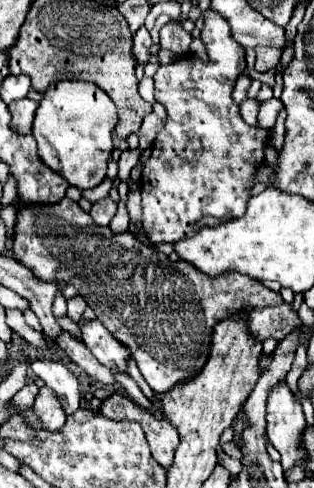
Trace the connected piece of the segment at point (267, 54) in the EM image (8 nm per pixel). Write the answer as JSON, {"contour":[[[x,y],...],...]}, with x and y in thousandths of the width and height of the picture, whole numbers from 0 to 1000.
{"contour":[[[815,96],[815,145],[841,150],[854,141],[873,141],[892,129],[898,105],[879,105],[866,96]]]}

